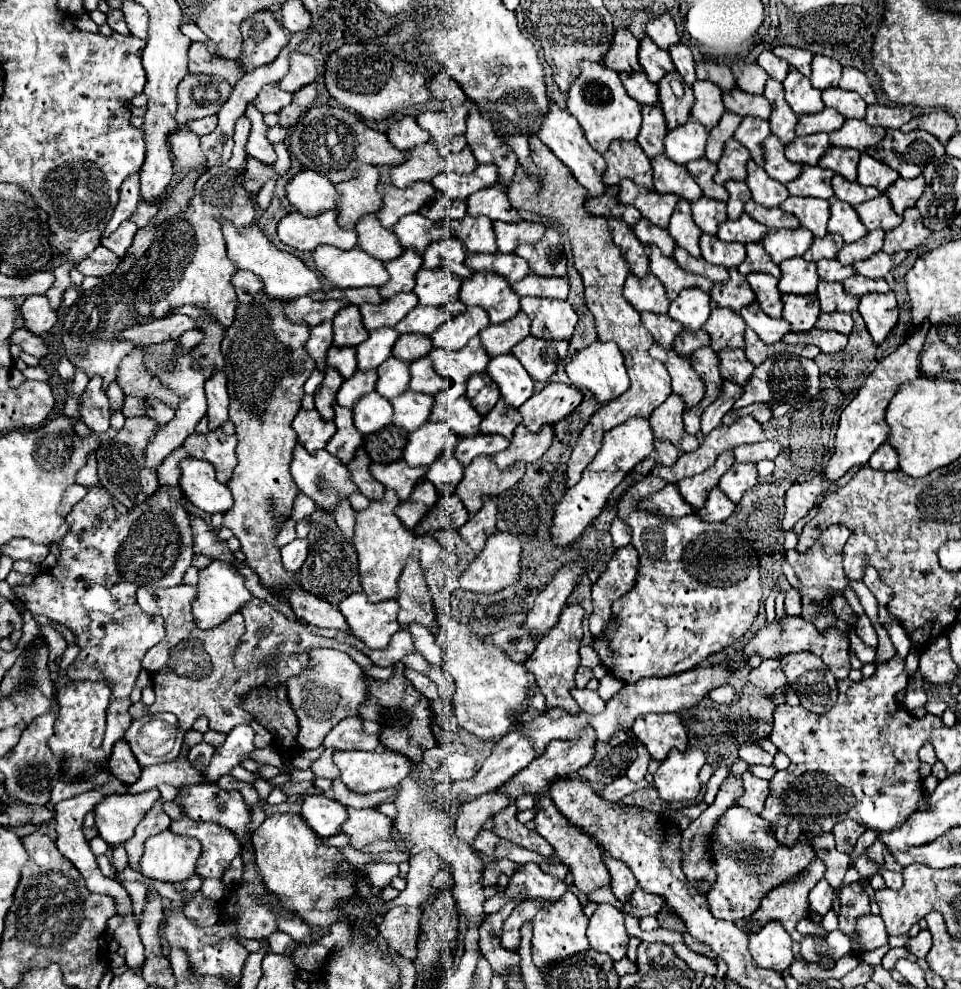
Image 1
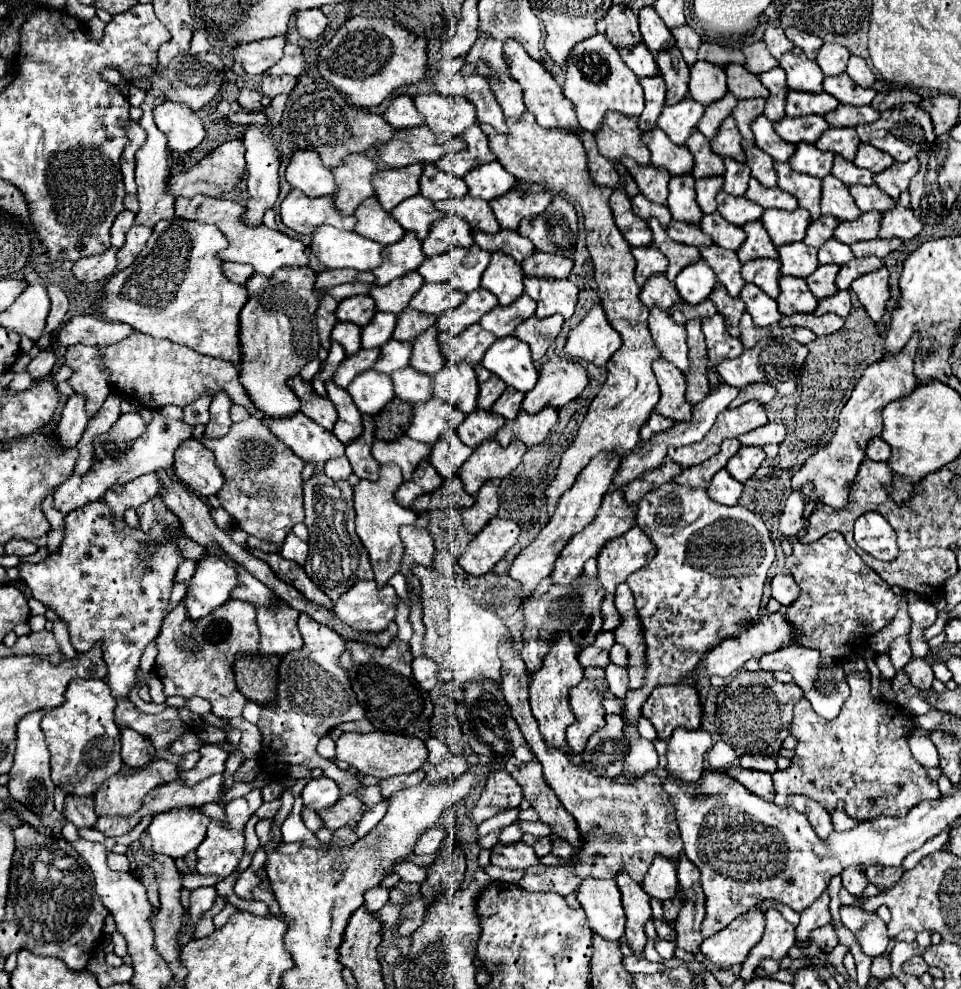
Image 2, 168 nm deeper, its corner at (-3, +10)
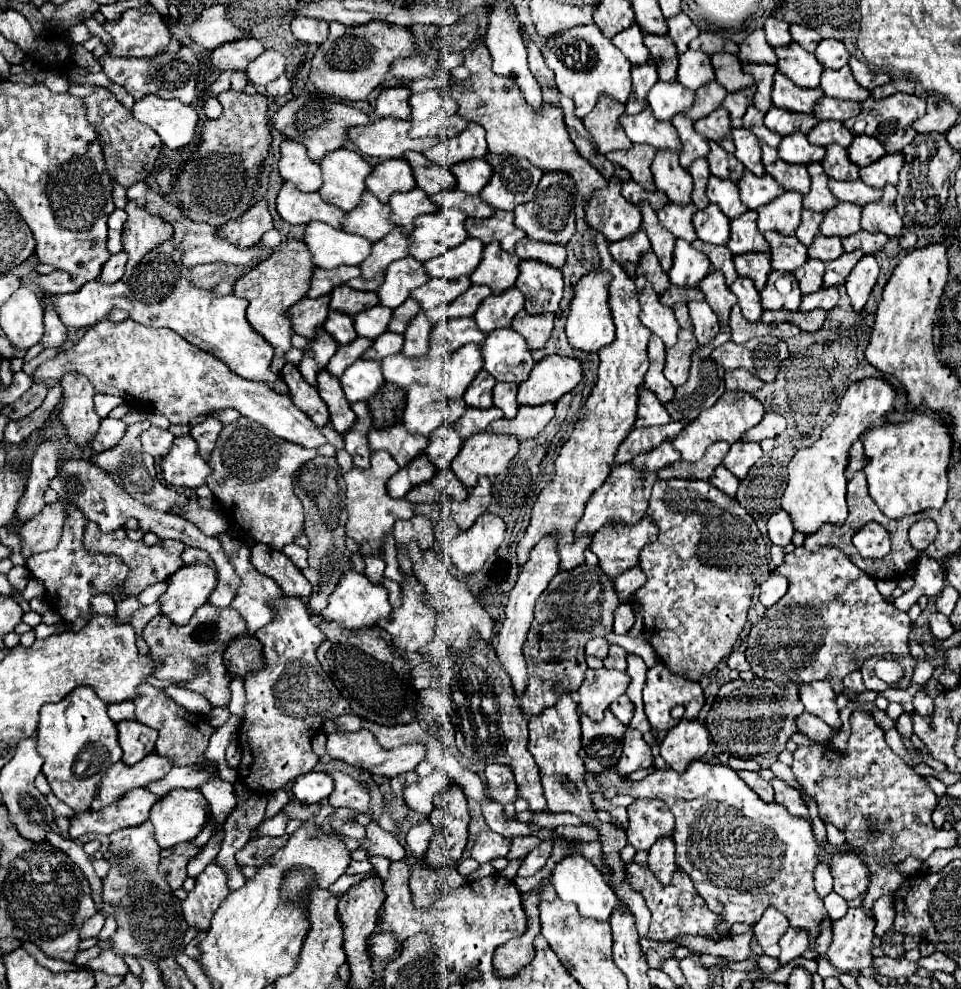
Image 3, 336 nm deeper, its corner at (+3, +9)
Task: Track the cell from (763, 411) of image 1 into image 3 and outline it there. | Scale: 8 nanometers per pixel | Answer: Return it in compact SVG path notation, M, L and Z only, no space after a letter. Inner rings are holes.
M732 369L726 373L726 389L728 391L746 391L746 393L756 393L764 383L754 377L750 371L746 369Z

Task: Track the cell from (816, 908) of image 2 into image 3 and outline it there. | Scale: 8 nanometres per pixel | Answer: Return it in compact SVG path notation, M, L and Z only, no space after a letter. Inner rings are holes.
M788 929L786 935L780 939L780 965L786 965L790 961L794 961L796 957L800 957L804 951L806 951L806 945L808 945L808 937L806 933L800 933L800 929Z

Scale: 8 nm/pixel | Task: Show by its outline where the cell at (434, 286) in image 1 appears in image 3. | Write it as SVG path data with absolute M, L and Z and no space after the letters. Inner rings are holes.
M468 237L462 245L448 249L446 253L430 259L424 263L426 271L430 277L448 277L454 279L460 275L470 275L476 265L482 259L482 251L484 251L484 243L478 239Z

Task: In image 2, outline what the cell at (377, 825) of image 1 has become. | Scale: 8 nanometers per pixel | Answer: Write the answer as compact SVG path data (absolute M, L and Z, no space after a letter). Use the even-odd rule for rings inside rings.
M354 794L340 796L340 800L328 808L328 812L320 812L320 818L324 820L324 826L330 830L338 830L342 826L348 826L350 820L358 818L362 814L362 800Z

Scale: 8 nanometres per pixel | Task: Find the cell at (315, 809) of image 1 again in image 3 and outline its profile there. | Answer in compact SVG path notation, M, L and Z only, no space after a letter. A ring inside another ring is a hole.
M316 771L298 777L292 787L294 797L304 805L312 805L328 799L332 789L334 789L332 777L328 773L316 773Z

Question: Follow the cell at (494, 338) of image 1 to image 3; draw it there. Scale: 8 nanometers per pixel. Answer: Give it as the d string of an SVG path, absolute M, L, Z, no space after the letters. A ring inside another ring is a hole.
M510 287L500 295L486 297L478 307L474 319L484 333L492 333L494 329L508 327L514 315L522 309L524 309L522 293L516 287Z

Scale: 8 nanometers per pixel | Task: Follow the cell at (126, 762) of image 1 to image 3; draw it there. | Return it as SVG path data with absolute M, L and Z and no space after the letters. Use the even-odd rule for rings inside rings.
M134 719L120 721L118 723L118 741L124 751L122 761L128 765L134 765L154 751L156 731Z

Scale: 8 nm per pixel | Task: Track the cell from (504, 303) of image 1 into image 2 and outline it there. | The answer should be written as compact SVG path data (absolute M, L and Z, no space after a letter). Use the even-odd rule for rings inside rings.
M502 252L492 254L492 260L482 274L482 288L496 294L502 306L510 306L524 294L524 274L522 268L510 256Z

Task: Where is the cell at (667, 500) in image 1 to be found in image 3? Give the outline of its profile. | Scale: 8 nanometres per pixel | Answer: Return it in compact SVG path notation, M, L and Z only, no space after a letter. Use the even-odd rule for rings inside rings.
M664 439L658 447L632 459L632 465L642 471L658 471L666 465L672 465L680 459L680 453L672 447L672 439Z

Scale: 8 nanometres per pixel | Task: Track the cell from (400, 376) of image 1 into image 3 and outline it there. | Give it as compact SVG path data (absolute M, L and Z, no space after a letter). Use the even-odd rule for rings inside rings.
M382 333L374 343L372 347L364 353L368 359L374 359L374 361L382 361L384 357L388 355L394 355L394 353L400 353L402 351L402 345L404 345L404 335L398 335L398 333Z

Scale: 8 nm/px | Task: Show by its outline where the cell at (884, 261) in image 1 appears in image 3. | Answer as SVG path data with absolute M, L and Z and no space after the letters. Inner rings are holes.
M858 231L854 235L848 235L842 239L842 247L844 251L854 251L854 249L862 249L864 253L872 255L876 253L884 243L888 241L888 237L884 233L868 233L868 231Z

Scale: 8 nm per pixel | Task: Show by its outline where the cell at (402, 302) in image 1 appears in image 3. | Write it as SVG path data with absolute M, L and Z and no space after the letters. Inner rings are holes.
M414 257L394 261L386 269L384 283L378 289L380 305L396 309L410 297L412 289L424 285L428 279L430 277L428 277L424 265L420 261L414 261Z

